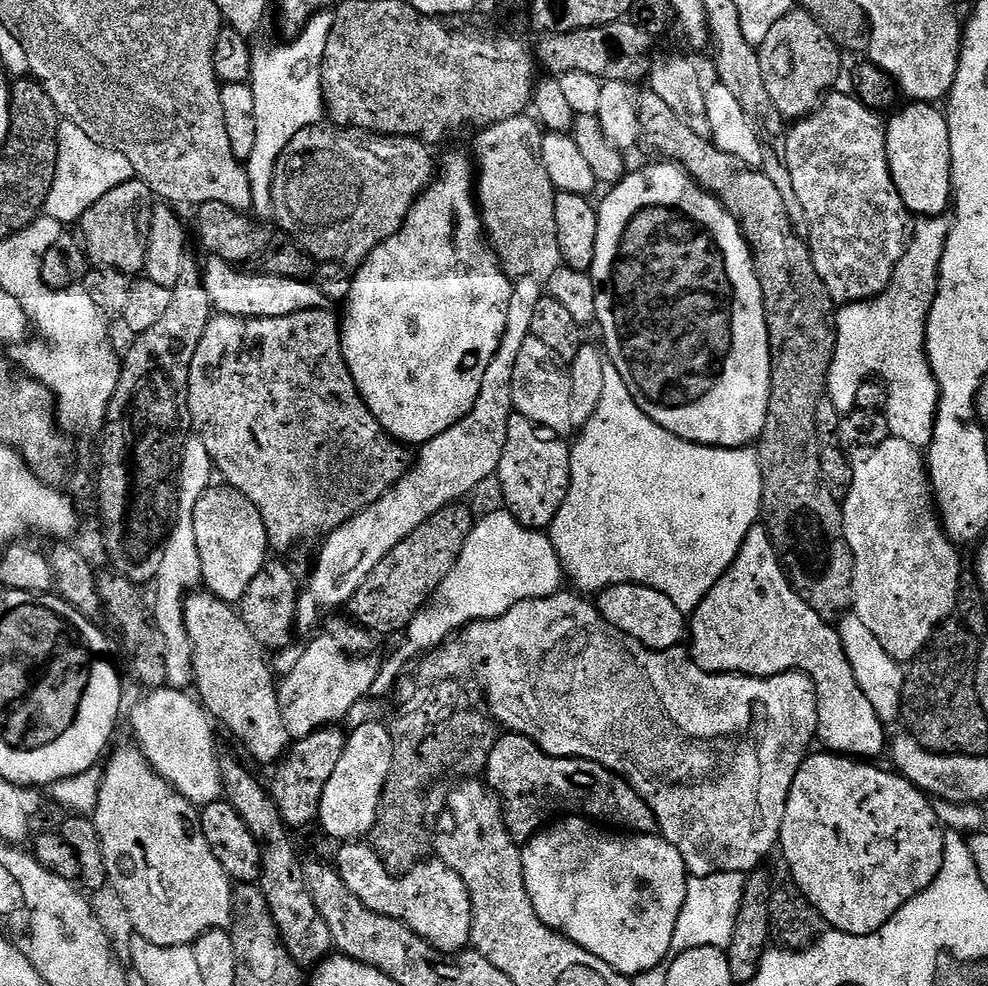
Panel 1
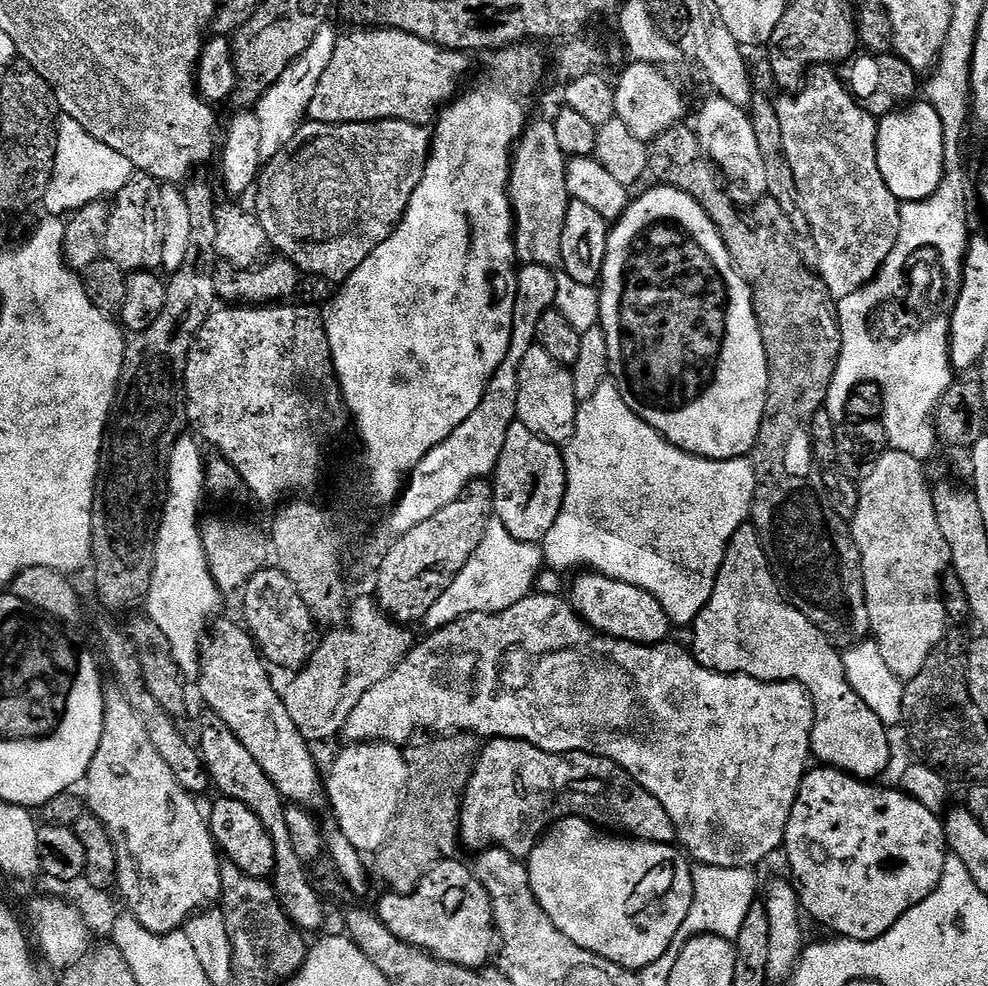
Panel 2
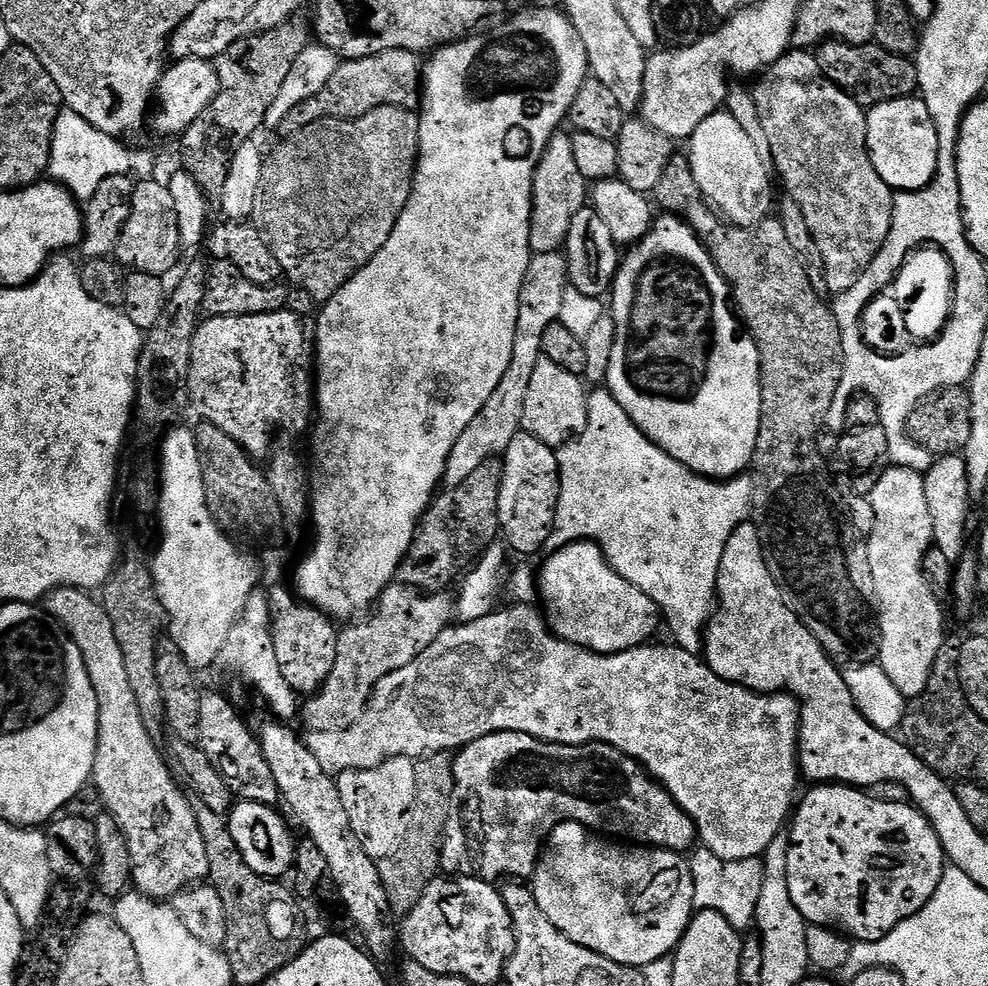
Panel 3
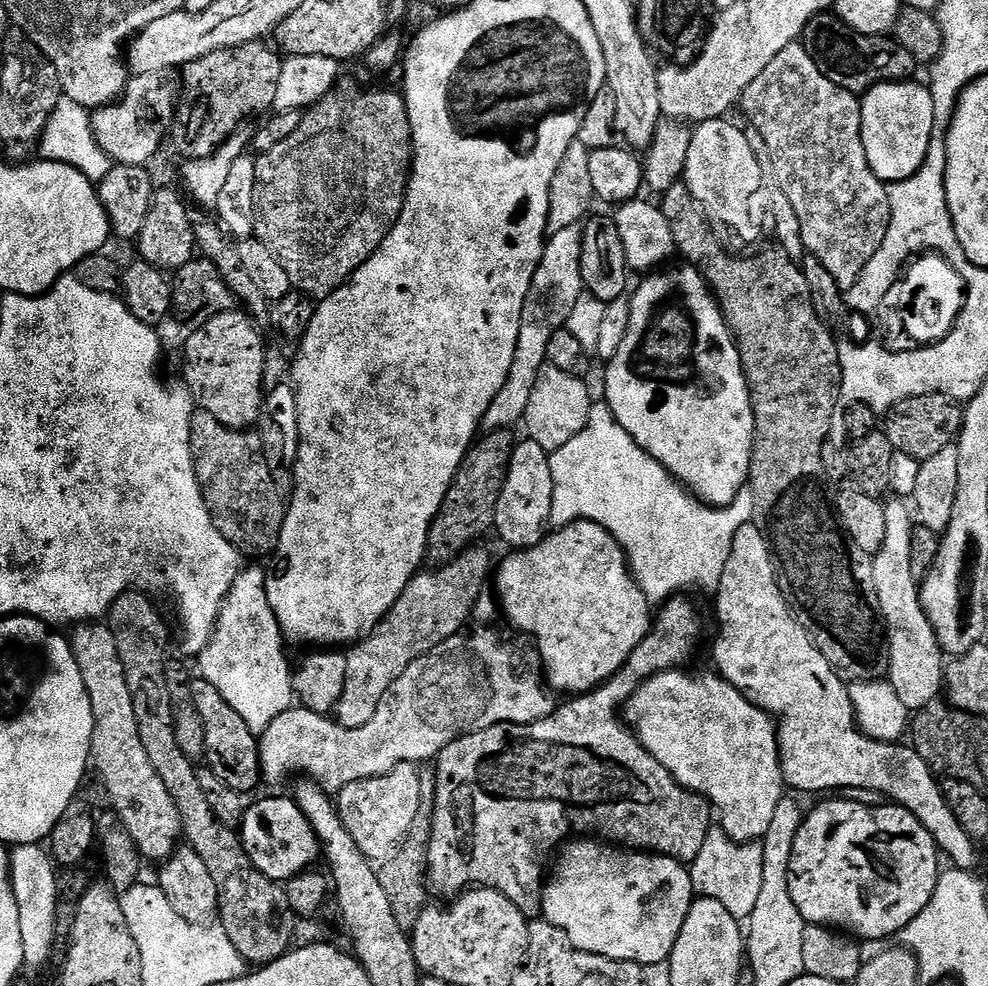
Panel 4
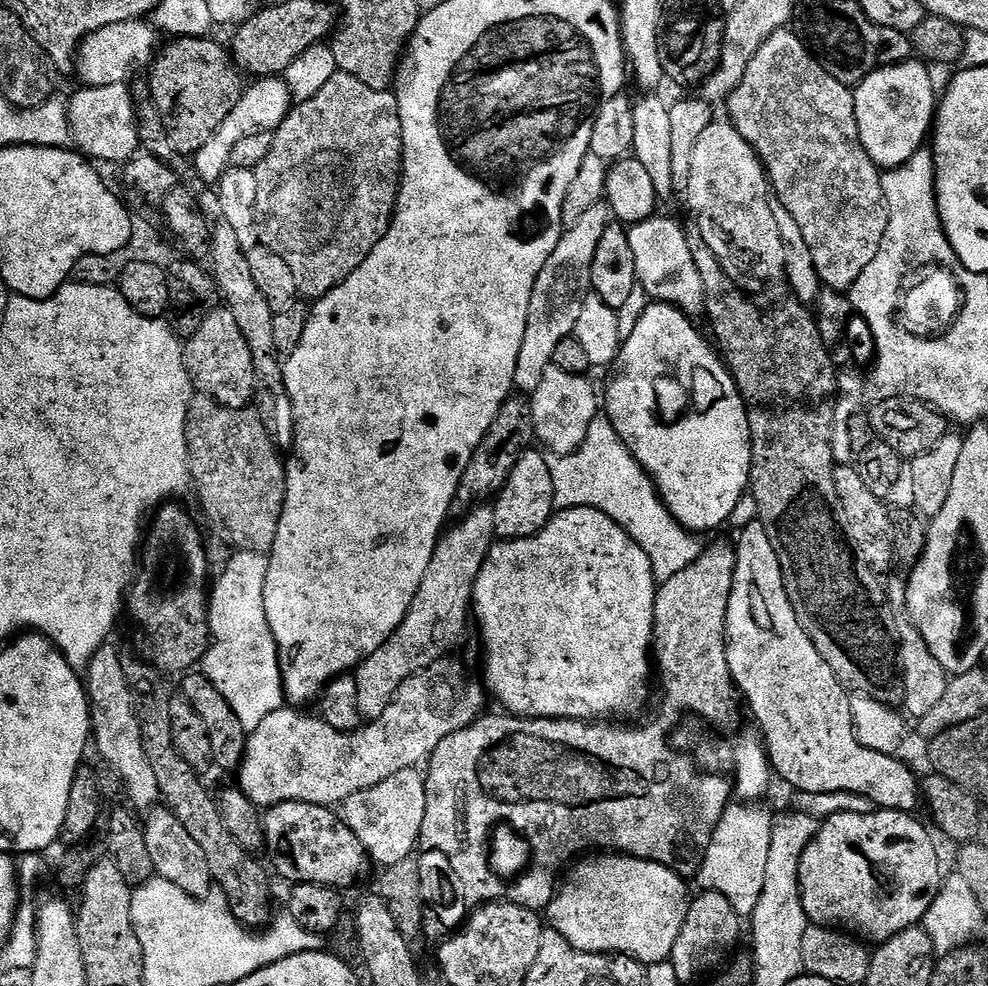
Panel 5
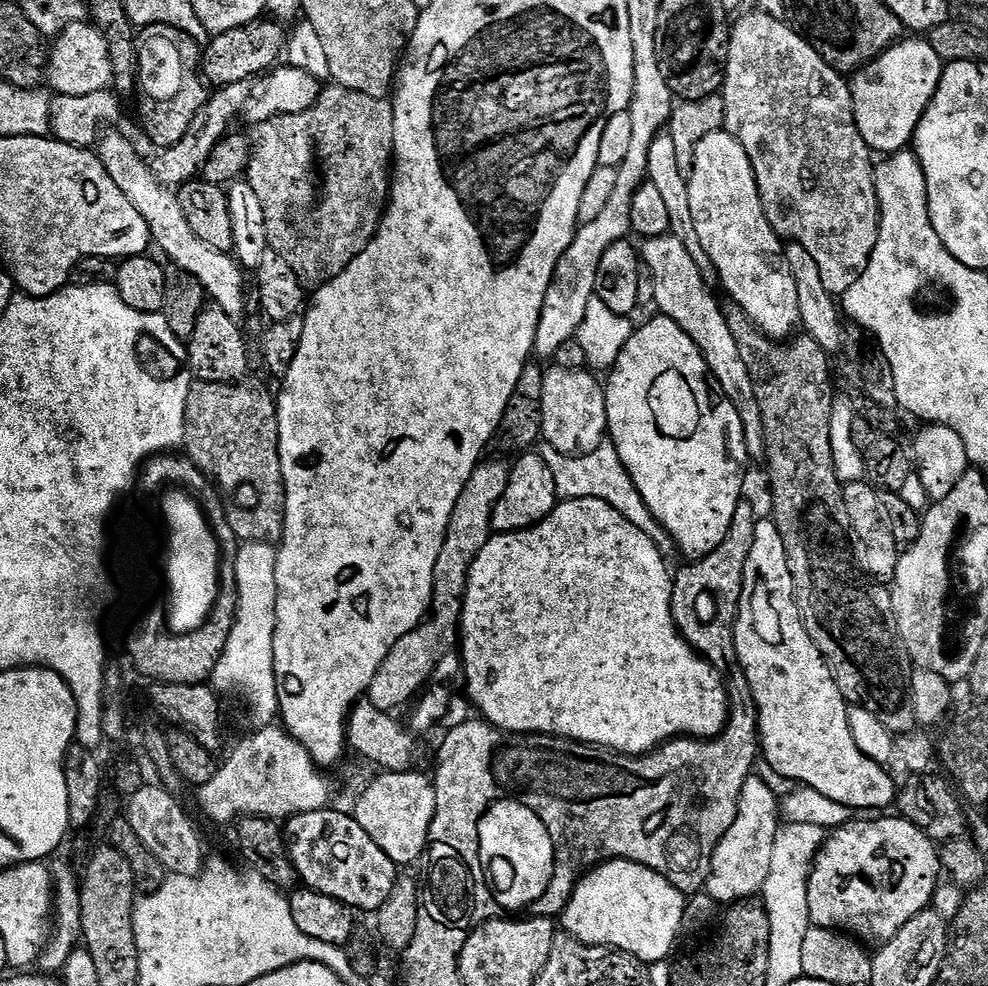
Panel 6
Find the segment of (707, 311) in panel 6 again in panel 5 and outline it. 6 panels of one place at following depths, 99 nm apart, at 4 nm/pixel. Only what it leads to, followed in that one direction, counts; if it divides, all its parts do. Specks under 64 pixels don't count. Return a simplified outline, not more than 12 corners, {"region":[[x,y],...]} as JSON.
{"region":[[657,214],[628,228],[639,287],[703,313],[685,225]]}

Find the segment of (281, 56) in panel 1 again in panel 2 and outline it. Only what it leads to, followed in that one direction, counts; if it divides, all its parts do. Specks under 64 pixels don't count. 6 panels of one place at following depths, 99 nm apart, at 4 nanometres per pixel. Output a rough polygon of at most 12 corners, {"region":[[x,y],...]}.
{"region":[[320,27],[306,54],[254,111],[261,161],[294,138],[334,56],[338,32]]}

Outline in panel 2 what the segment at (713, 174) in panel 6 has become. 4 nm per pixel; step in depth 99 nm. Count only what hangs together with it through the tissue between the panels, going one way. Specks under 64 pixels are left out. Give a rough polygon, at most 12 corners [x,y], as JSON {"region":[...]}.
{"region":[[711,99],[696,136],[741,206],[768,196],[752,117]]}

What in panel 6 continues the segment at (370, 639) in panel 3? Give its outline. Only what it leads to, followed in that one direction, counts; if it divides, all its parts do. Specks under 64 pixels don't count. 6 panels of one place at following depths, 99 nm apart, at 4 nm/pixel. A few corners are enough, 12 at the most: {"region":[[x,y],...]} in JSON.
{"region":[[509,461],[476,465],[434,566],[432,605],[366,698],[411,705],[457,651],[470,566],[493,535]]}

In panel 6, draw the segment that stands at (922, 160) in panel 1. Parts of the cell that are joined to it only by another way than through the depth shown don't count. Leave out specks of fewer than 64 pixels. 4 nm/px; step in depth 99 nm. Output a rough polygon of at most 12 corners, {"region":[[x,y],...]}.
{"region":[[905,38],[851,77],[873,153],[903,152],[945,61]]}

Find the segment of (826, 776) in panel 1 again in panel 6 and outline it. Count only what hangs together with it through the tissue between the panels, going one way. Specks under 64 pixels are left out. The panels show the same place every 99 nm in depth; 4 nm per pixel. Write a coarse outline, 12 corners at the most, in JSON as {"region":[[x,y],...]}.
{"region":[[853,818],[809,874],[812,924],[884,944],[932,903],[937,845]]}

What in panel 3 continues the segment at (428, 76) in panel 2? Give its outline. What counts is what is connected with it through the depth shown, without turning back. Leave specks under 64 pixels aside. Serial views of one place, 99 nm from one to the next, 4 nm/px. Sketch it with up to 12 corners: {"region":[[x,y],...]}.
{"region":[[386,50],[341,62],[298,102],[281,137],[319,120],[353,120],[378,106],[415,109],[417,53]]}

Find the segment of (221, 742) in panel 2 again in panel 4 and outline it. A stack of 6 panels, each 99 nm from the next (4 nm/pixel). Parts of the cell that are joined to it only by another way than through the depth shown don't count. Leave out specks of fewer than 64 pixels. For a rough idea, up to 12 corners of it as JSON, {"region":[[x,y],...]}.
{"region":[[191,681],[207,767],[230,790],[262,784],[259,739],[210,682]]}

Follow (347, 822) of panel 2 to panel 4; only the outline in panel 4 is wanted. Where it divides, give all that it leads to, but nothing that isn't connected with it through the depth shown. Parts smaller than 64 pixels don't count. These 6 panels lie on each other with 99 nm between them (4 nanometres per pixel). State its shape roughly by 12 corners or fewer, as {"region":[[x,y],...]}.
{"region":[[396,764],[350,782],[340,817],[370,861],[403,844],[422,798],[421,769]]}

